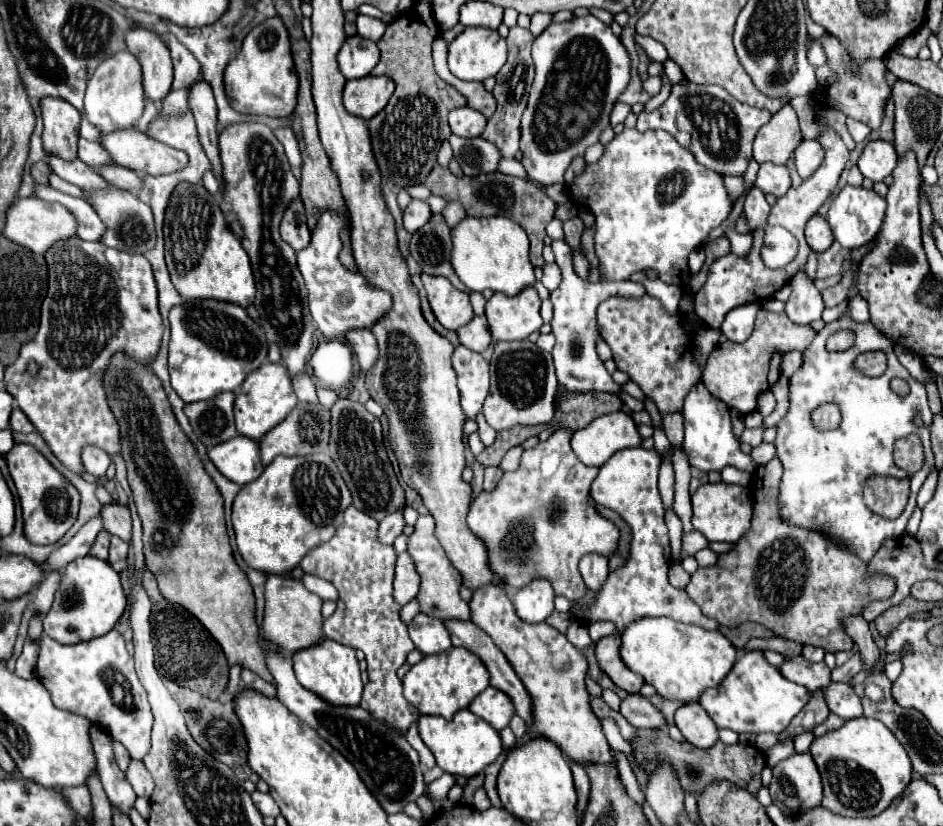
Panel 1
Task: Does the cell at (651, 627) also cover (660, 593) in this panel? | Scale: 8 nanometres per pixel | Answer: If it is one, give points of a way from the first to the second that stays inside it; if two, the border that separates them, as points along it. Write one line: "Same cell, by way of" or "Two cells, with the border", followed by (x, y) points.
Two cells, with the border (619, 633), (622, 633), (630, 624), (636, 623), (636, 620), (647, 617), (668, 617), (676, 622), (699, 626), (704, 628), (704, 630), (718, 631)

